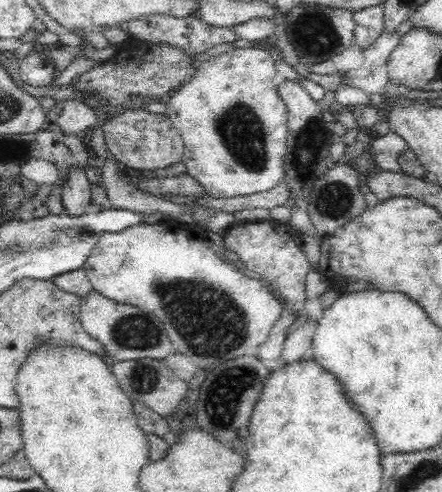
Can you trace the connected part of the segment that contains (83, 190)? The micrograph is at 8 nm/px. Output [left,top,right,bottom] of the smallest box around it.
[62,167,91,217]

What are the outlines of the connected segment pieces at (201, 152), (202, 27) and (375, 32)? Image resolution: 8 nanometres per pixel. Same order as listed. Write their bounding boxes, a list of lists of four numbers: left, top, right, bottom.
[[164,47,287,198],[121,16,238,54],[353,5,385,48]]

